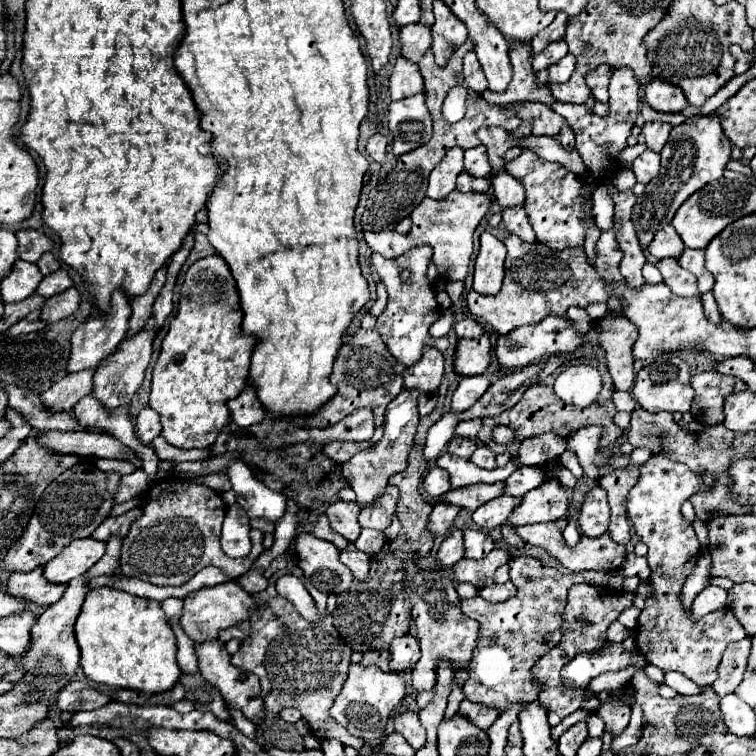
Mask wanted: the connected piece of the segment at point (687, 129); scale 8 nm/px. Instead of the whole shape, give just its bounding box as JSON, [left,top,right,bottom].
[632,113,732,249]

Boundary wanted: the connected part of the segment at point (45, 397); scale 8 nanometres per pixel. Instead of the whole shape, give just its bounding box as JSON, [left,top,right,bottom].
[40,369,94,413]

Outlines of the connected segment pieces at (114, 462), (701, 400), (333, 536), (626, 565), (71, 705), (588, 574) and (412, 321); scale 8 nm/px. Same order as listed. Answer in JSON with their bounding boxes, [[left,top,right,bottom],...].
[[96,459,136,475],[690,371,746,425],[312,515,350,549],[620,553,650,581],[56,681,110,713],[460,557,612,711],[372,245,450,367]]

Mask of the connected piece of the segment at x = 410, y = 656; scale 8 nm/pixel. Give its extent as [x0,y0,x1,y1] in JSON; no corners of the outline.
[390,633,420,671]

